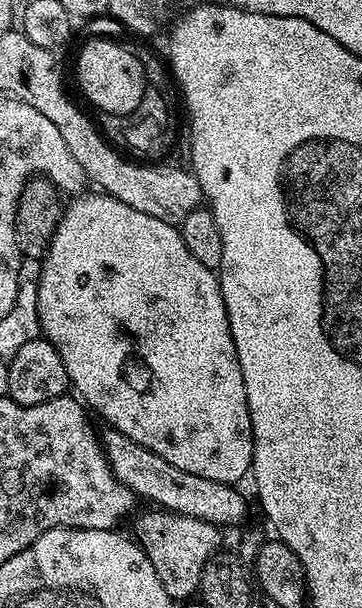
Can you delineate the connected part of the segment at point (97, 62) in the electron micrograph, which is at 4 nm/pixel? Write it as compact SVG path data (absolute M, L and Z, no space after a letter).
M91 39L79 51L75 75L83 95L103 115L128 115L141 105L141 97L149 90L141 61L134 50L126 49L111 39Z

